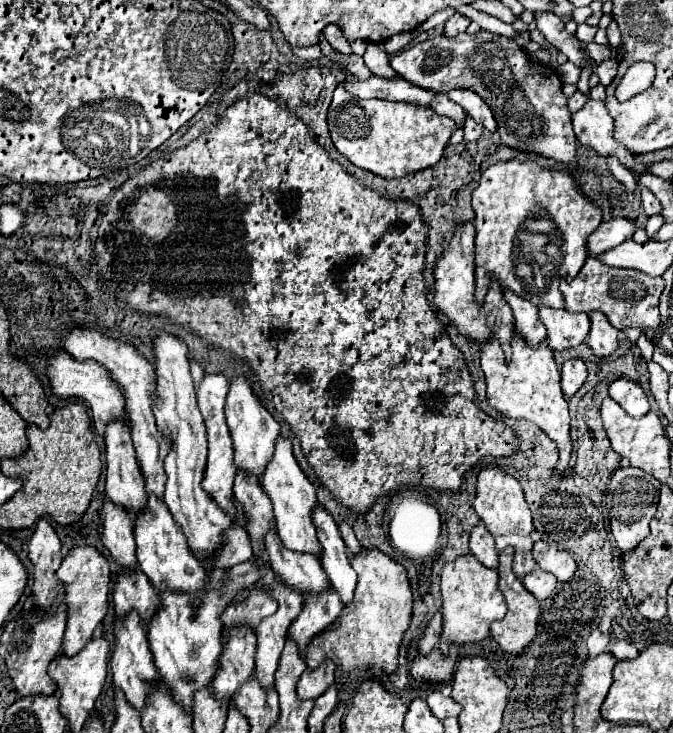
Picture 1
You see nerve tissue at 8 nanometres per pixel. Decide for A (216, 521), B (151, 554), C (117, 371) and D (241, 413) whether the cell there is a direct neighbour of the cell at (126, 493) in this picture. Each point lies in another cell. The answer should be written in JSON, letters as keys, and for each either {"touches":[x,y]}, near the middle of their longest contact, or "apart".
{"A":"apart","B":{"touches":[144,505]},"C":{"touches":[136,456]},"D":"apart"}

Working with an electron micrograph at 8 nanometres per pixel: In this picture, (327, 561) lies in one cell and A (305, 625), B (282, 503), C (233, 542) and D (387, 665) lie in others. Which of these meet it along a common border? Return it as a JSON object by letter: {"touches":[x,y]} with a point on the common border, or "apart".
{"A":{"touches":[338,595]},"B":{"touches":[315,528]},"C":"apart","D":{"touches":[356,578]}}

